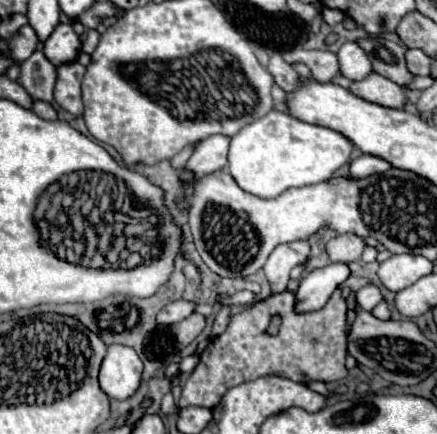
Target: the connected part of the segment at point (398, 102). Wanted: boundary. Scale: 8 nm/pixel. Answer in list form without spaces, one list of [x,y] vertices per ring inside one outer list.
[[[369,74],[369,78],[363,78],[361,82],[353,82],[349,88],[355,96],[389,108],[403,108],[407,104],[405,90],[397,86],[395,82],[389,82],[387,78],[379,74]]]

